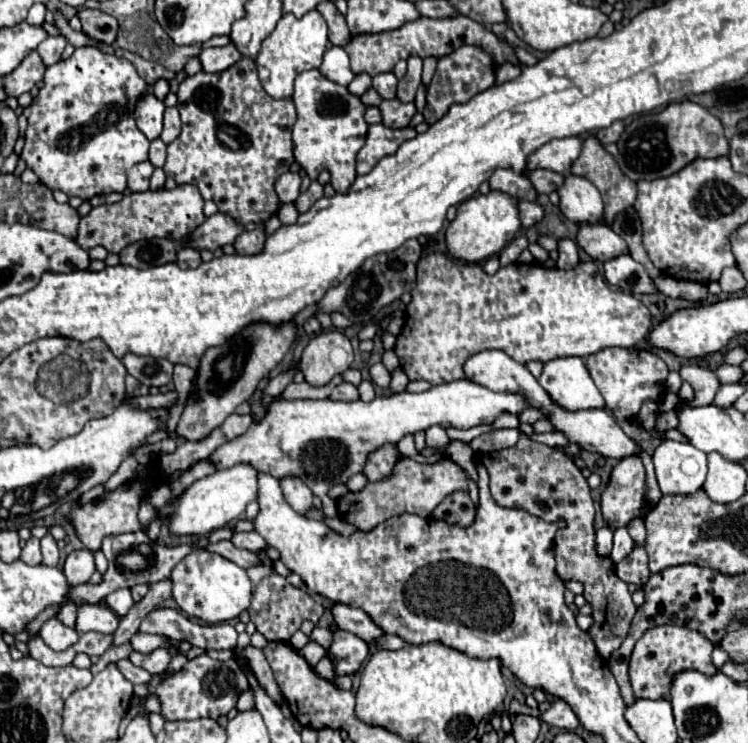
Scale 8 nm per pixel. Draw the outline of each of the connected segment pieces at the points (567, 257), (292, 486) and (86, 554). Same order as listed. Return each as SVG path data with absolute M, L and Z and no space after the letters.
M561 239L561 241L559 241L557 267L559 267L559 269L573 269L577 263L579 263L577 245L575 245L571 239Z
M293 477L281 479L281 487L283 487L287 503L297 513L307 515L309 509L311 509L311 505L313 505L313 493L311 493L311 489L301 479L293 479Z
M81 549L69 553L65 567L63 567L65 577L69 579L71 585L81 585L87 583L89 577L95 573L95 561L93 561L93 551Z

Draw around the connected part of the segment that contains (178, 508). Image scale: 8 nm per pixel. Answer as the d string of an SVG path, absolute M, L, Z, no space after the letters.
M241 463L195 481L189 489L185 489L185 493L181 493L175 503L175 511L167 519L171 535L207 535L243 517L247 503L257 497L257 473L259 471L255 467Z

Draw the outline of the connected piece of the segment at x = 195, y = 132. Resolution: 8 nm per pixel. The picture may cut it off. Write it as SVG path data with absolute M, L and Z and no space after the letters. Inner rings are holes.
M241 57L235 65L221 73L205 73L199 71L179 85L177 91L179 103L177 109L181 113L181 133L175 141L167 145L167 159L163 171L167 177L173 177L175 183L195 185L203 199L215 201L221 213L229 215L241 225L267 221L275 209L279 207L279 197L275 193L275 181L279 175L289 171L293 157L293 137L291 129L295 125L297 113L291 97L273 99L265 93L257 79L257 67L251 57ZM245 87L253 87L257 91L257 101L247 107L241 101L241 93Z

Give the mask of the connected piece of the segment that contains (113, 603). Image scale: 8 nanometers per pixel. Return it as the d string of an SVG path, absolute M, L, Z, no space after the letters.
M117 589L117 591L113 591L105 601L109 603L111 609L115 609L115 611L123 617L123 615L131 609L131 605L133 605L131 589Z

